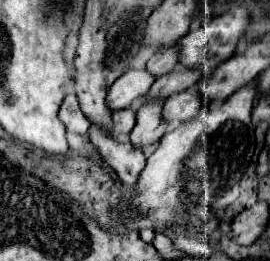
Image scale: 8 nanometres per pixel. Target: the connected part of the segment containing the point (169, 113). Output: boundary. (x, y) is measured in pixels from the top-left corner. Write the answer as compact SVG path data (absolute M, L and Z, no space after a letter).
M198 85L170 95L164 105L164 119L166 121L188 121L194 119L202 109L202 93Z

